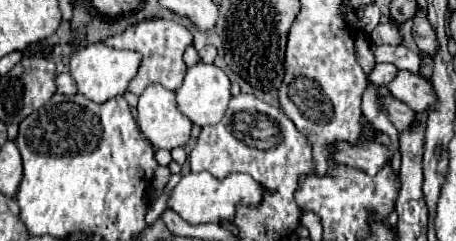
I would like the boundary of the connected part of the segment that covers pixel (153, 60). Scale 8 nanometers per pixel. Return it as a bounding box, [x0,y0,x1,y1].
[105,19,191,95]

